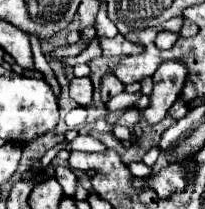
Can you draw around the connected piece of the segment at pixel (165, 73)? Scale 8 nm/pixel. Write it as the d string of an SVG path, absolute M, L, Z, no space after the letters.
M163 62L159 70L153 74L153 90L149 94L149 106L143 110L147 126L159 124L173 102L181 94L181 86L185 84L187 70L181 62Z

